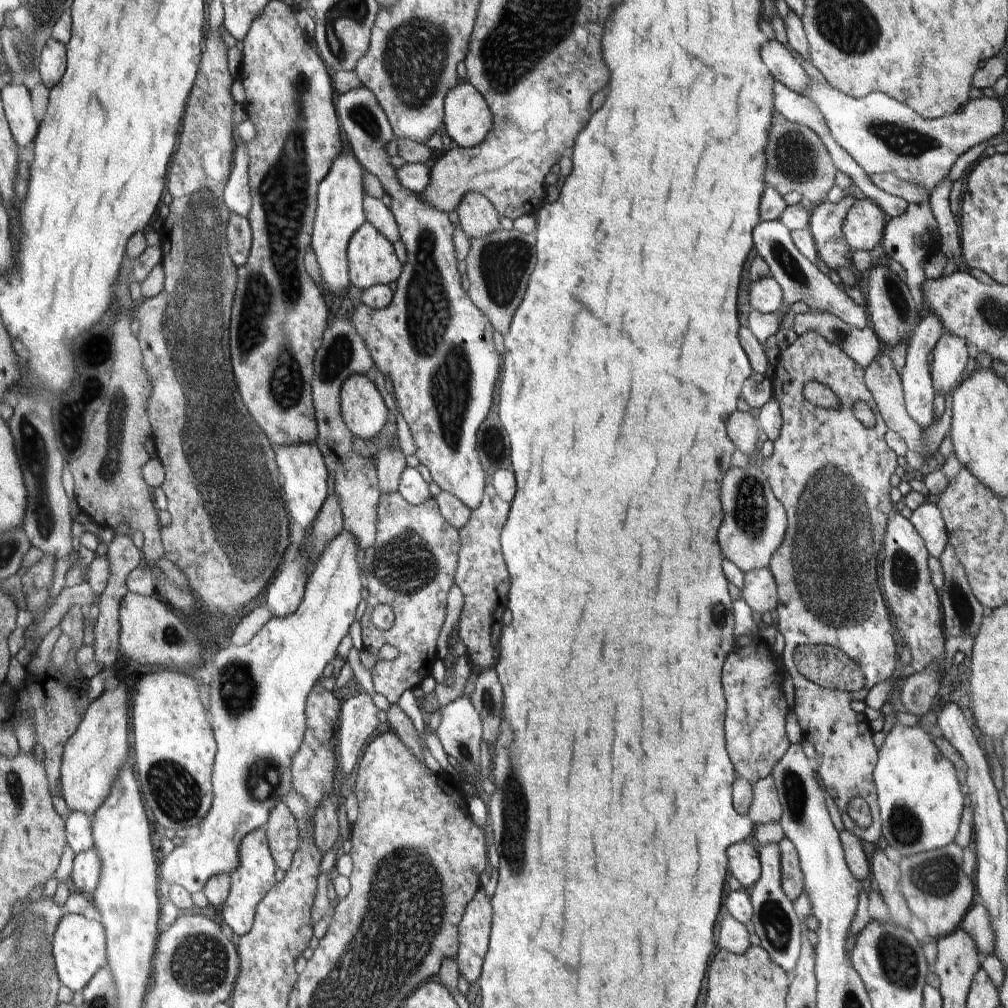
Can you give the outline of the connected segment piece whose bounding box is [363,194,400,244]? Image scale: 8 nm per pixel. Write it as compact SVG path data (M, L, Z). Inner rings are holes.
M368 194L364 195L363 208L366 220L386 238L394 244L400 240L399 230L390 207L387 207L382 199L378 200Z

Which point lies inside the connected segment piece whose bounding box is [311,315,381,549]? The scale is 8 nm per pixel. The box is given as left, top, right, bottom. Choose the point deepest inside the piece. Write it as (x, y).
(342, 353)

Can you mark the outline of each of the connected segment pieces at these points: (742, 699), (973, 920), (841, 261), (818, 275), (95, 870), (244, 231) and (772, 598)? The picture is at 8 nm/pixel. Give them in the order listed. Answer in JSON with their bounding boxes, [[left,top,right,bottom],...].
[[722,635,791,784],[959,900,994,955],[809,195,857,270],[754,220,869,330],[70,847,102,898],[226,213,252,267],[742,568,778,613]]

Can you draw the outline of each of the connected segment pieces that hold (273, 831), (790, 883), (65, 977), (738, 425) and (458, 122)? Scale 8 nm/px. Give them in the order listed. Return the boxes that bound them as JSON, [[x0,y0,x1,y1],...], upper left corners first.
[[261,801,300,870],[778,837,805,901],[53,913,108,992],[726,410,760,456],[443,81,492,149]]

